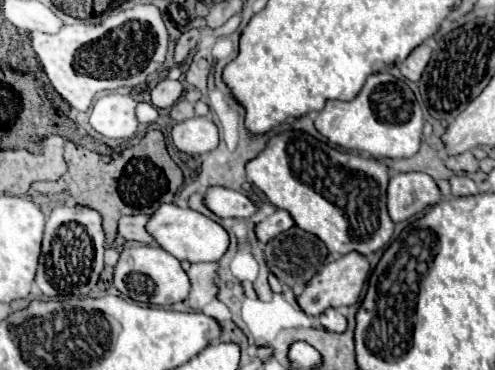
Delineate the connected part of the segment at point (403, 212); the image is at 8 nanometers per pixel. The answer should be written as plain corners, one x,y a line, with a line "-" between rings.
398,173
388,183
388,213
394,223
436,205
442,199
436,181
426,173

